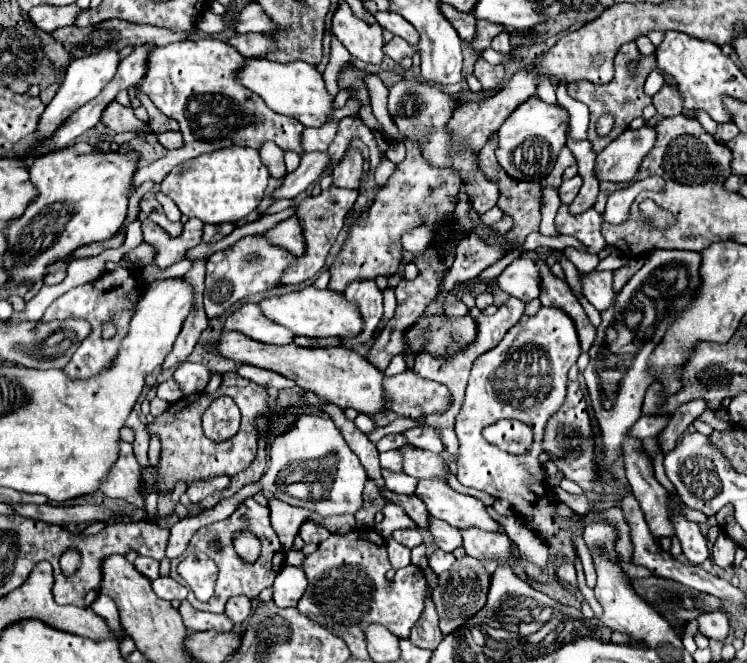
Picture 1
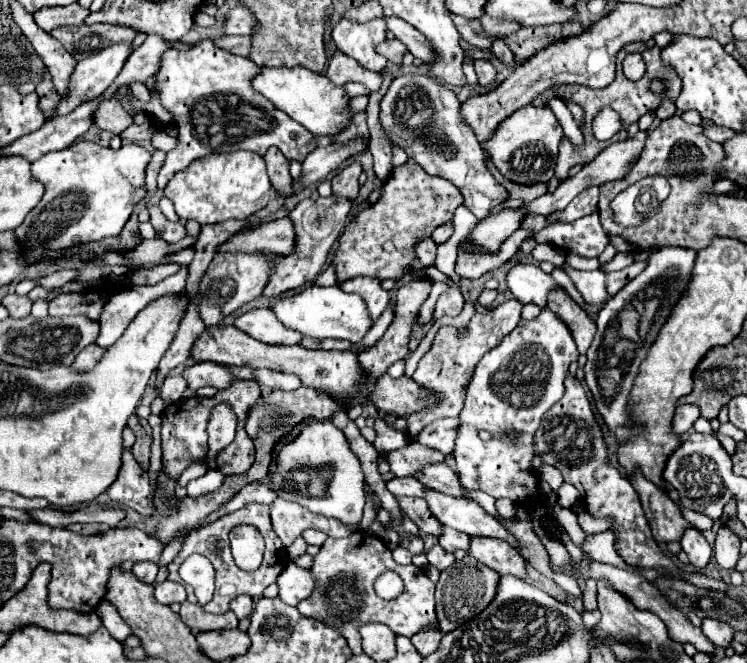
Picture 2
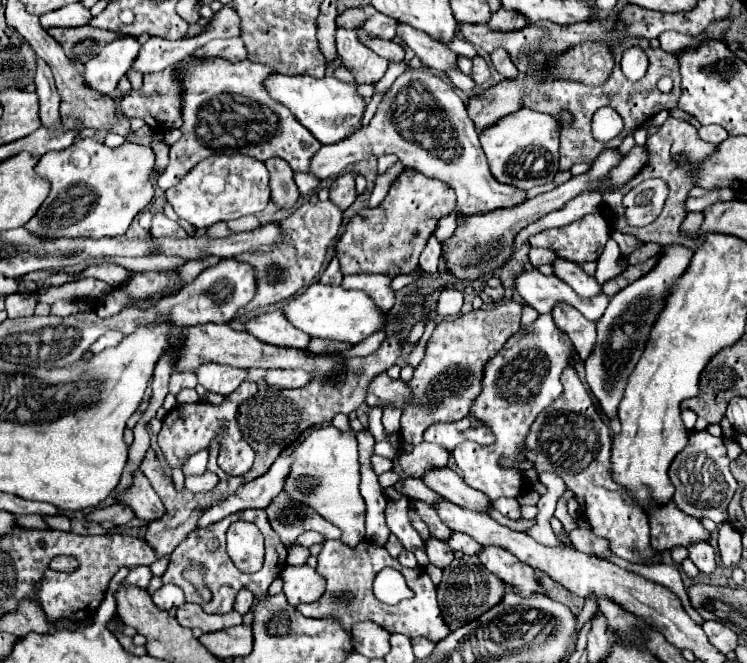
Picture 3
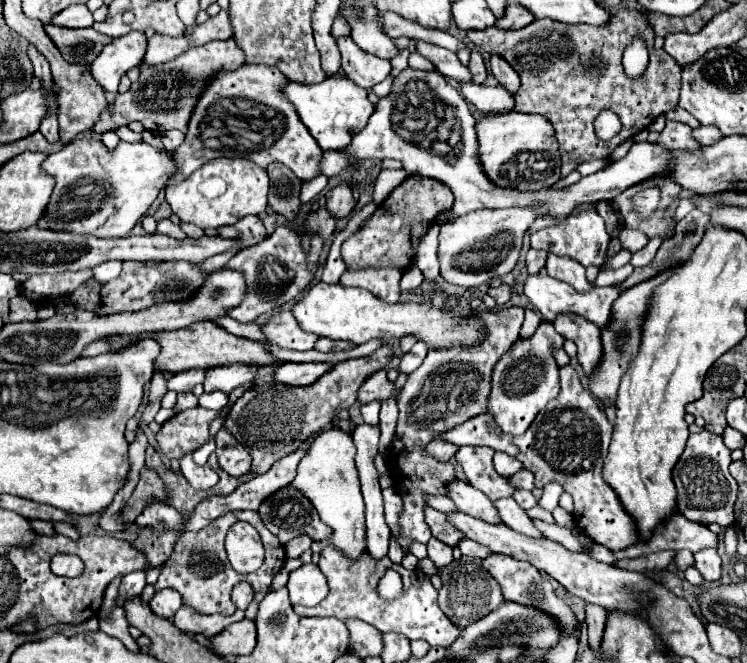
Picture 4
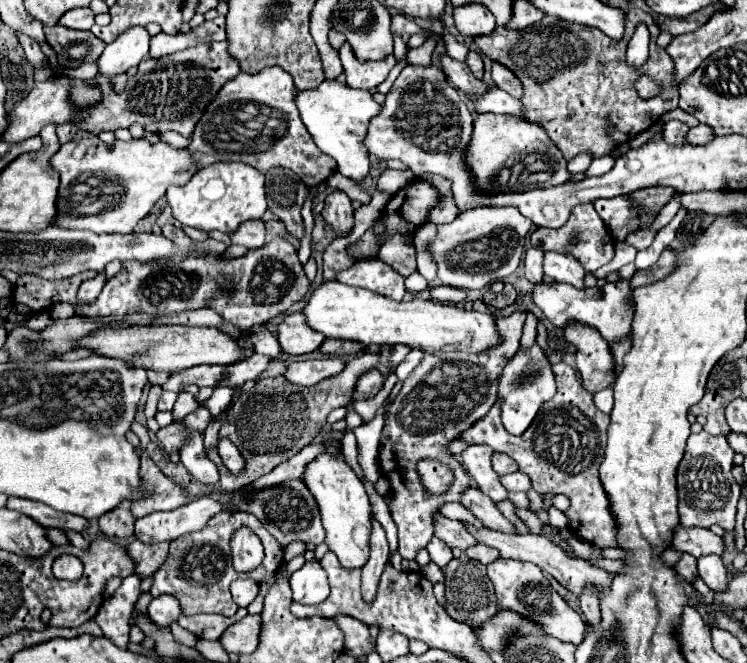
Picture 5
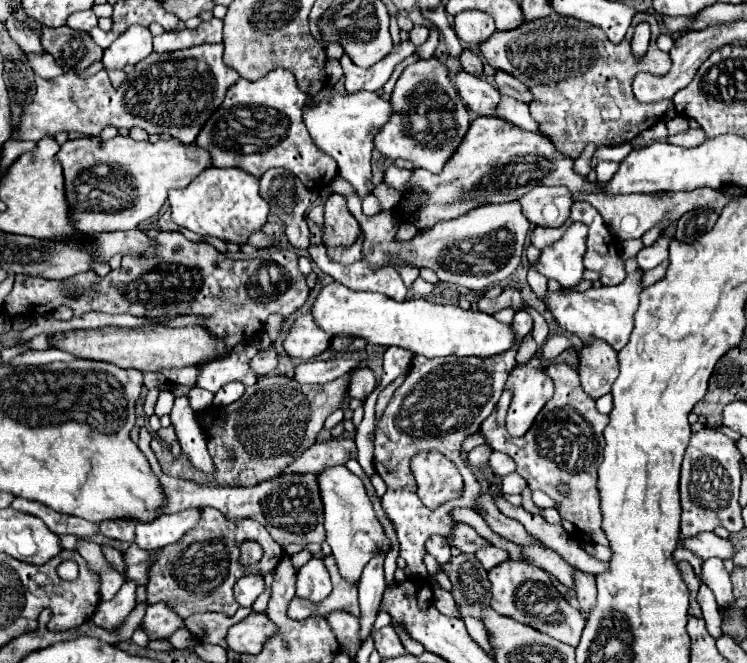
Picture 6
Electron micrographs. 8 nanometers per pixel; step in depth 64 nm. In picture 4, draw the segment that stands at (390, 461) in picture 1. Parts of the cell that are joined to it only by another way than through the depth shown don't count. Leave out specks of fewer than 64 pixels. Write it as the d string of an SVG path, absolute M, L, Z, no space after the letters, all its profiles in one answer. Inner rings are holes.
M434 440L432 444L428 444L428 454L430 456L434 456L434 458L438 458L438 460L450 460L454 454L456 454L456 448L460 448L460 446L456 446L456 444L448 444L448 442L444 442L444 440Z

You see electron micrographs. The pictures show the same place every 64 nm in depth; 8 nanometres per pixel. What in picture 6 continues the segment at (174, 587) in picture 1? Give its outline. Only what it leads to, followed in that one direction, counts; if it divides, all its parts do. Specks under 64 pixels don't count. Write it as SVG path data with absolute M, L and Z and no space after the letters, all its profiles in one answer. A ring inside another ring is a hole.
M160 602L146 608L144 620L140 624L140 630L144 630L150 640L168 640L180 628L184 628L184 620L176 616L172 608Z

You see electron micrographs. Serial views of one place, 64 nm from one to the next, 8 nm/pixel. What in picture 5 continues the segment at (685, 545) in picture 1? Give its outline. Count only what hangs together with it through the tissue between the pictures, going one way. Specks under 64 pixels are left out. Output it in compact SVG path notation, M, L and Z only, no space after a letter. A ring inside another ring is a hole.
M702 556L698 560L698 574L714 592L728 590L728 570L724 568L720 556Z

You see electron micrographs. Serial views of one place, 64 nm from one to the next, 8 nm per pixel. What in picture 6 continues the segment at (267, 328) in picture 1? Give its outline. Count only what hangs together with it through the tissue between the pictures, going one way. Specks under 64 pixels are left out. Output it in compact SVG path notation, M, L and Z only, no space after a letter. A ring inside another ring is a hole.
M304 314L294 322L292 330L288 332L284 340L284 350L292 358L310 360L326 352L330 348L330 342L332 336L318 328L318 324L312 320L312 314Z

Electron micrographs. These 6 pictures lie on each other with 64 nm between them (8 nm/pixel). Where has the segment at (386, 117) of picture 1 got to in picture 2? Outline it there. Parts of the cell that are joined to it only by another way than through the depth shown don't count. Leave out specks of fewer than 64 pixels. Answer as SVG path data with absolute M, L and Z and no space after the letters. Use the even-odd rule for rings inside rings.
M342 52L334 54L334 58L328 64L326 76L332 82L336 82L338 86L342 86L346 82L360 82L366 88L370 88L370 92L378 90L380 84L382 84L382 76L380 74L374 74L374 72L368 72L368 70L356 66L356 62L352 58L344 56Z

